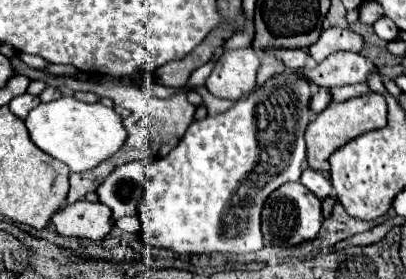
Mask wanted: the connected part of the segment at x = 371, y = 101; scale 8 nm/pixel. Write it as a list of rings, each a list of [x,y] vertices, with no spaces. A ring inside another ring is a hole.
[[[369,93],[363,97],[349,99],[345,103],[331,103],[325,111],[321,111],[307,127],[305,131],[305,143],[307,143],[307,163],[311,169],[327,171],[329,169],[329,157],[339,147],[355,139],[357,135],[363,135],[373,129],[381,129],[387,123],[387,103],[385,97],[379,93]]]

